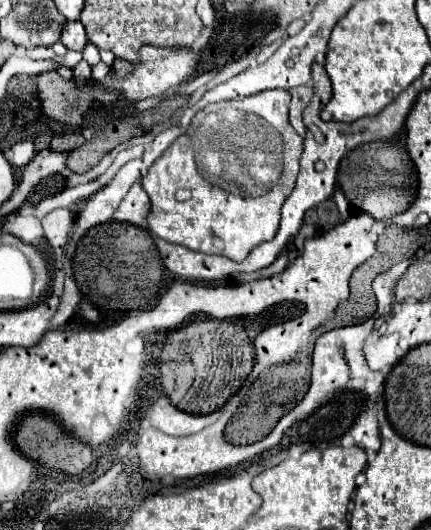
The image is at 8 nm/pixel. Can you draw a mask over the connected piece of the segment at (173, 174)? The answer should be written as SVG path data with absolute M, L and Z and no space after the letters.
M286 90L258 92L256 96L248 96L242 102L230 104L232 108L244 110L246 114L264 118L280 134L280 152L258 152L258 172L254 172L252 162L252 190L258 192L252 192L250 196L234 194L208 182L198 172L194 150L188 146L188 142L184 142L186 136L178 136L140 182L152 204L152 210L146 218L148 230L166 242L204 254L220 254L234 262L244 260L256 244L272 240L278 232L280 208L294 188L298 160L302 154L302 138L288 122L288 104L290 94Z

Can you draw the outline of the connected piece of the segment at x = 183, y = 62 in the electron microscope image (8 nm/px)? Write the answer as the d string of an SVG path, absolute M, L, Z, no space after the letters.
M144 46L140 50L140 56L142 56L142 62L140 64L134 64L134 72L126 78L116 78L112 72L102 78L98 82L100 88L108 90L108 88L114 88L114 90L120 90L122 92L122 98L126 98L128 102L140 102L140 100L146 100L150 96L160 96L164 94L168 88L174 88L178 84L184 84L188 80L192 80L194 72L198 70L198 62L200 62L200 52L190 52L188 48L154 48L154 46Z

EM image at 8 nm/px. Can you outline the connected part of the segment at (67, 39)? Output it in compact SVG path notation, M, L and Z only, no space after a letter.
M80 20L74 22L66 22L64 30L62 30L62 44L68 50L84 50L88 38L86 38L86 30L82 26Z

